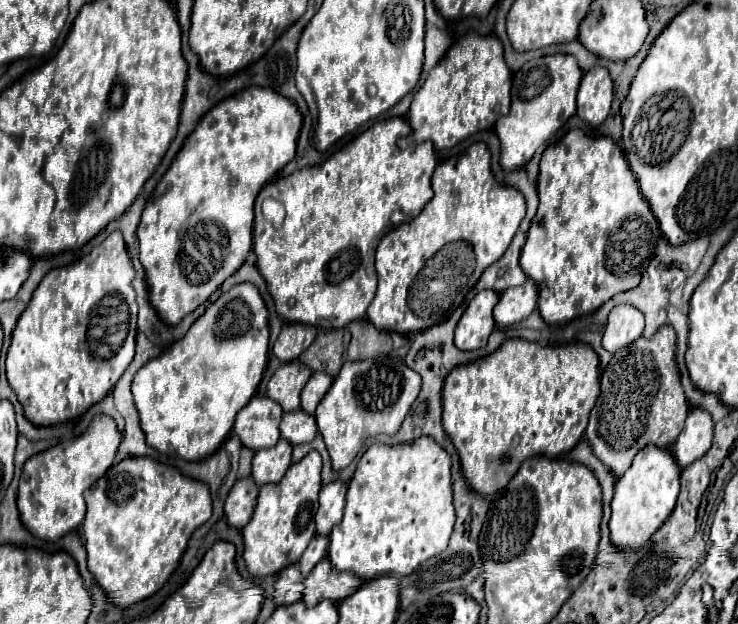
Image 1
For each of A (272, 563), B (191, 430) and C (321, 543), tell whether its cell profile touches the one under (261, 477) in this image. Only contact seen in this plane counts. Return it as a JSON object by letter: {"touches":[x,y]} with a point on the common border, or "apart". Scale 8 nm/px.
{"A":{"touches":[278,480]},"B":"apart","C":"apart"}

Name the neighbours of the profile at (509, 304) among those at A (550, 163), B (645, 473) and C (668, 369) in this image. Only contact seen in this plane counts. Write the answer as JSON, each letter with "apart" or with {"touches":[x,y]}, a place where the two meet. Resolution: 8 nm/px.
{"A":{"touches":[536,289]},"B":"apart","C":"apart"}

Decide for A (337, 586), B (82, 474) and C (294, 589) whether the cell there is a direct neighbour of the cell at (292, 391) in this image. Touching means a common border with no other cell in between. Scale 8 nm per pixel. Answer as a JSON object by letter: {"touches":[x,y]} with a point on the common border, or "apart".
{"A":"apart","B":"apart","C":"apart"}

